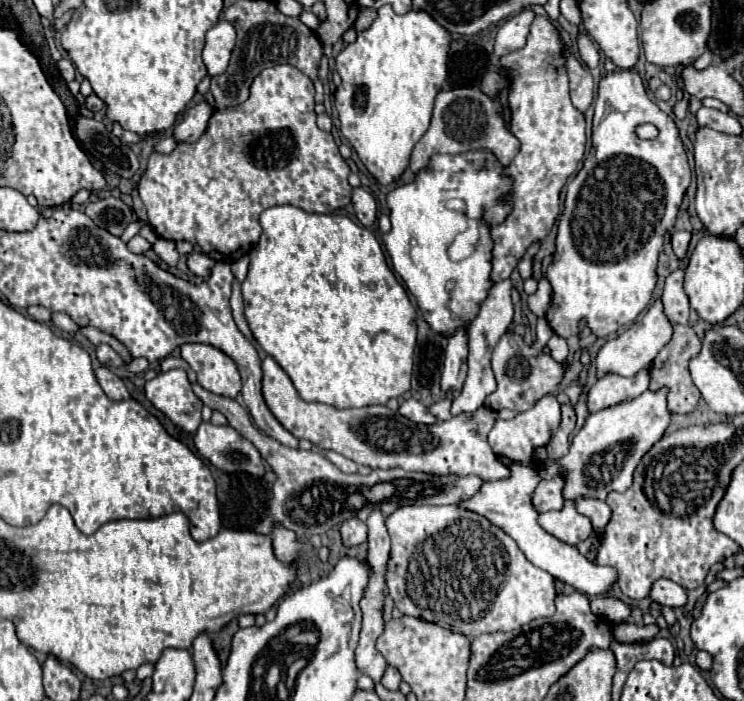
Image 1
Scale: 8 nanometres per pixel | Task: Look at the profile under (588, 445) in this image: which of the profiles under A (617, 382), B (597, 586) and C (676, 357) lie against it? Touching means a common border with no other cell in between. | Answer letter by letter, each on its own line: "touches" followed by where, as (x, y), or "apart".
A: touches (619, 403)
B: touches (538, 472)
C: touches (665, 397)

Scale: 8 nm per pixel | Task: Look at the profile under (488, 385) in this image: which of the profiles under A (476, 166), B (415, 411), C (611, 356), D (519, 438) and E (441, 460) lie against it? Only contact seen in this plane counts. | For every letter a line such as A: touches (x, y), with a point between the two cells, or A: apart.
A: touches (479, 304)
B: apart
C: apart
D: apart
E: touches (469, 411)

